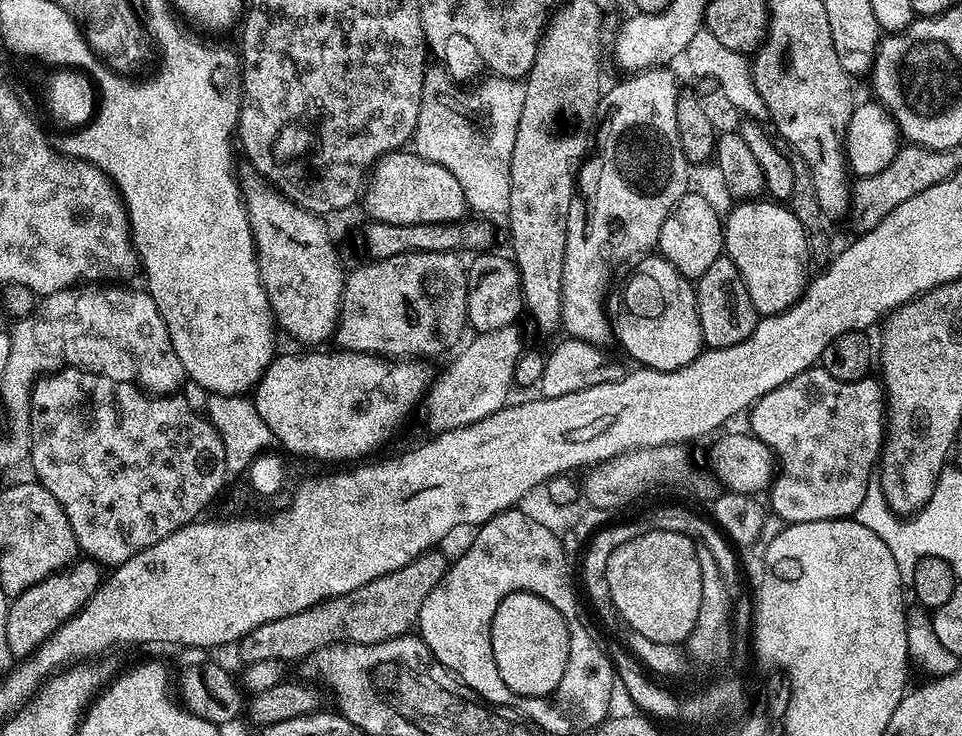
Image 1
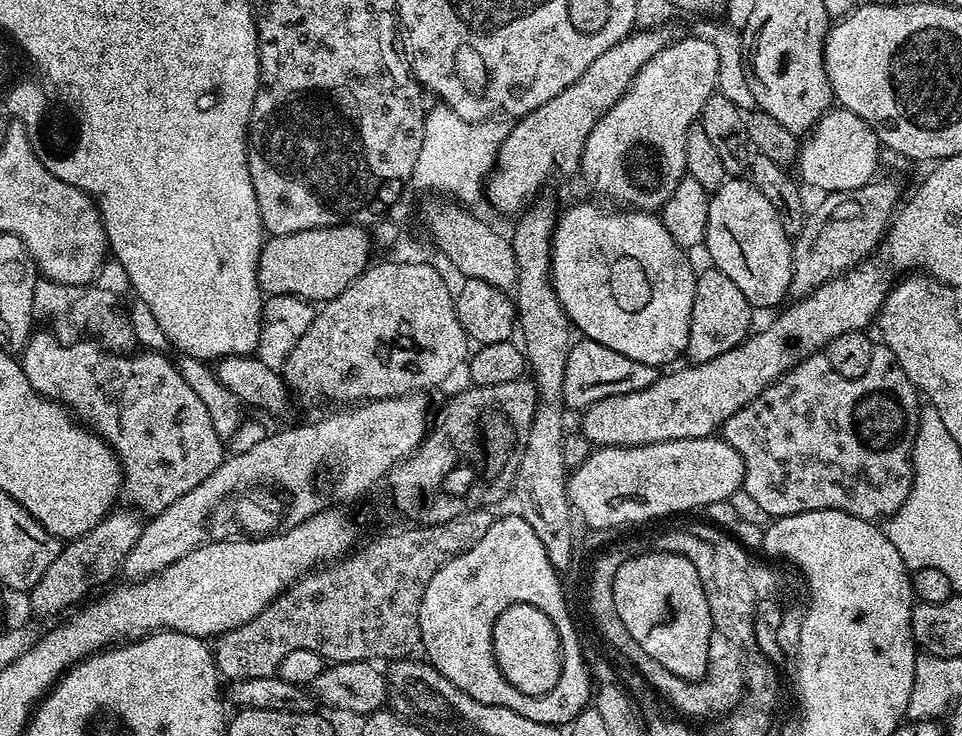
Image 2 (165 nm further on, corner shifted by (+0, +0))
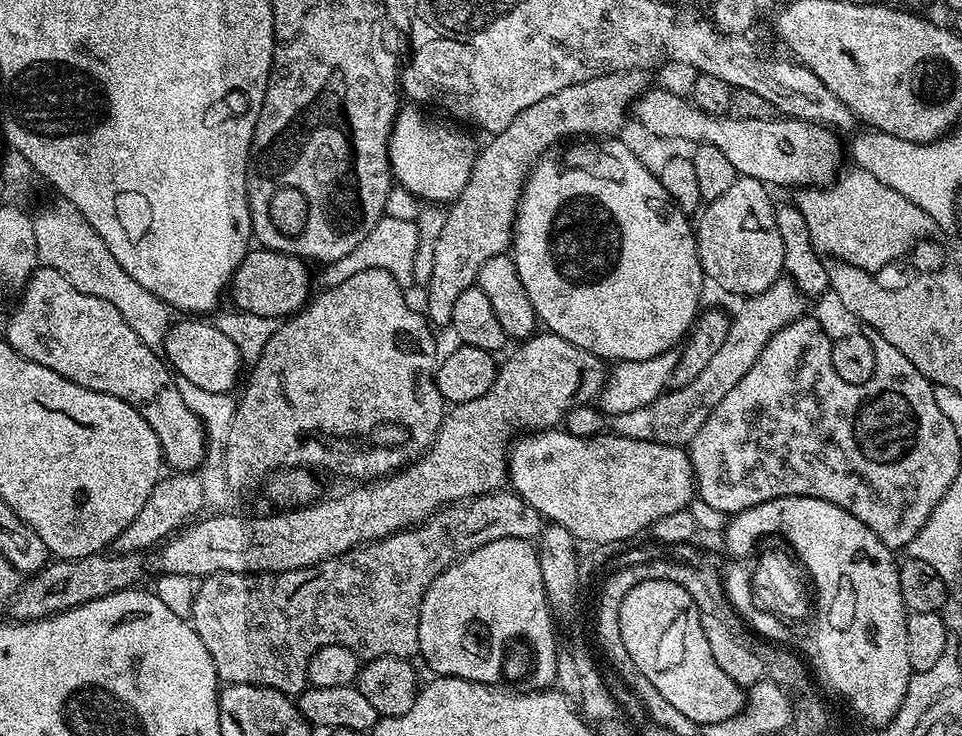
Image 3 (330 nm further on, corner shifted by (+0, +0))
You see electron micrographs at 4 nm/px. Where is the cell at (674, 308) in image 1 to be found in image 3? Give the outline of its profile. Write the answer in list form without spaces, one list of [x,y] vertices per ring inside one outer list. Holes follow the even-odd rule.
[[[600,138],[595,142],[576,142],[564,156],[561,164],[555,164],[552,158],[541,158],[525,184],[520,206],[516,214],[516,226],[512,233],[510,255],[516,264],[518,278],[522,278],[522,286],[526,286],[526,294],[530,294],[530,302],[536,311],[537,321],[547,331],[566,338],[566,342],[574,342],[582,350],[600,357],[605,362],[618,360],[641,360],[654,358],[654,354],[662,354],[666,350],[677,347],[687,337],[690,329],[698,319],[701,311],[700,291],[706,285],[704,268],[700,264],[700,251],[696,245],[694,224],[680,207],[662,190],[662,182],[655,171],[652,172],[620,141],[620,138]]]

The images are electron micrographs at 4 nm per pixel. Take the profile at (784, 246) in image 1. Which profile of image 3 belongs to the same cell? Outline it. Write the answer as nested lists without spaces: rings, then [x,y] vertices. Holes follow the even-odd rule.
[[[737,175],[734,186],[730,186],[722,198],[707,201],[706,207],[699,213],[696,245],[705,277],[728,292],[737,292],[740,298],[766,290],[774,281],[781,279],[784,272],[776,204],[768,192],[771,192],[769,185],[762,181]]]

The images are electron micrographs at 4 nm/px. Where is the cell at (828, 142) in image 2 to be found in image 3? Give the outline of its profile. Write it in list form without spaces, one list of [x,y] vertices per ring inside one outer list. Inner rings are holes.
[[[656,86],[649,87],[647,92],[641,94],[639,100],[634,105],[634,120],[641,124],[646,131],[652,136],[661,136],[664,140],[692,140],[693,145],[697,144],[709,144],[710,146],[718,146],[718,150],[722,150],[722,154],[731,164],[734,165],[734,170],[741,176],[749,176],[755,180],[760,180],[762,183],[775,186],[775,184],[796,184],[795,186],[823,186],[825,184],[831,184],[836,179],[840,168],[840,140],[835,131],[831,127],[822,124],[811,124],[809,120],[794,120],[791,118],[777,118],[774,120],[759,120],[758,118],[738,118],[731,114],[725,115],[723,118],[718,116],[711,116],[706,114],[702,110],[698,110],[696,105],[692,103],[691,99],[679,96],[676,92],[667,92],[664,88],[656,88]]]

